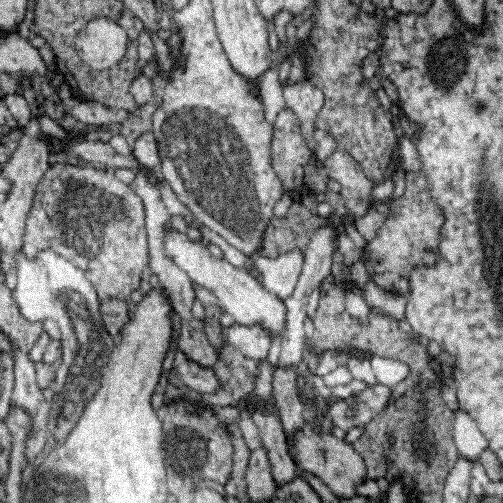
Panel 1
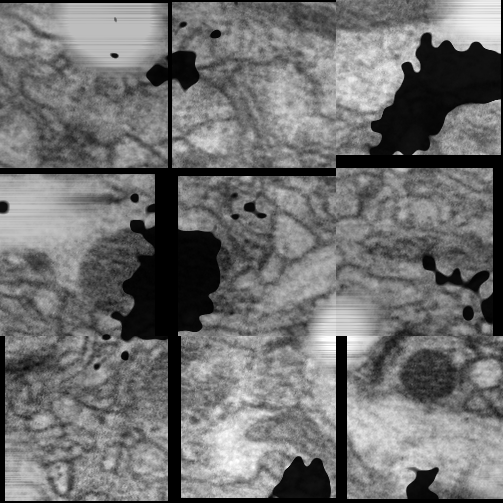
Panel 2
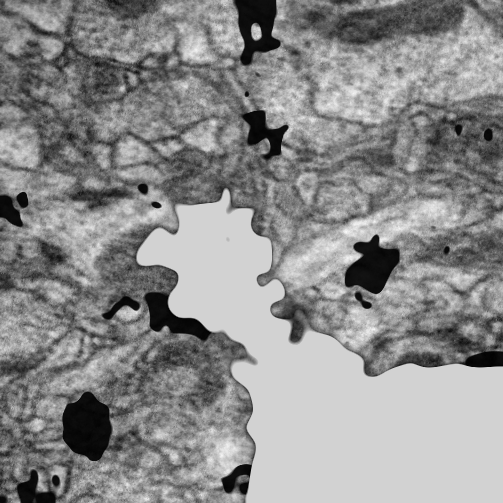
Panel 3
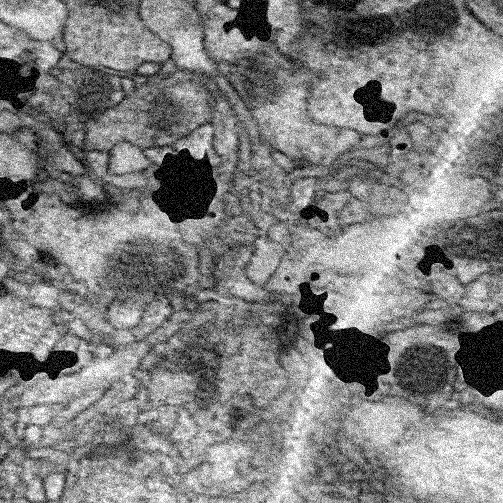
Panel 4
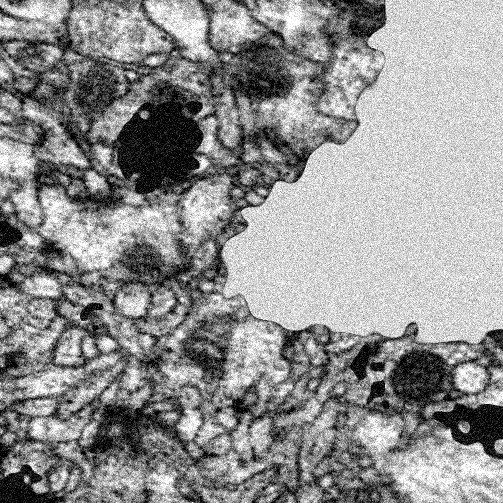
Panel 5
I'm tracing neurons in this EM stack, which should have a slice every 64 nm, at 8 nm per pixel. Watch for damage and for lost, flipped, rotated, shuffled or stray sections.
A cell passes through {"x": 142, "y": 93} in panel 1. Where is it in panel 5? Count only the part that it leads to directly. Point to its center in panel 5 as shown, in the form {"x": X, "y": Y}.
{"x": 41, "y": 285}

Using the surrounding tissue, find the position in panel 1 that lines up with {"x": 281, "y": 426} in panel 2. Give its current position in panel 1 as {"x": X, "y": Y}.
{"x": 88, "y": 327}

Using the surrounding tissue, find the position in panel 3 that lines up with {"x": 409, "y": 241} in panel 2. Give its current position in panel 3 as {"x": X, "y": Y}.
{"x": 420, "y": 241}

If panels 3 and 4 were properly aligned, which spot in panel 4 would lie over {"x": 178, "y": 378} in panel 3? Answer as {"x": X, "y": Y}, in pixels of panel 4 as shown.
{"x": 173, "y": 386}

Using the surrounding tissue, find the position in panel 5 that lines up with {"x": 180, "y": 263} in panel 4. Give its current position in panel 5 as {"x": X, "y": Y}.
{"x": 185, "y": 255}

